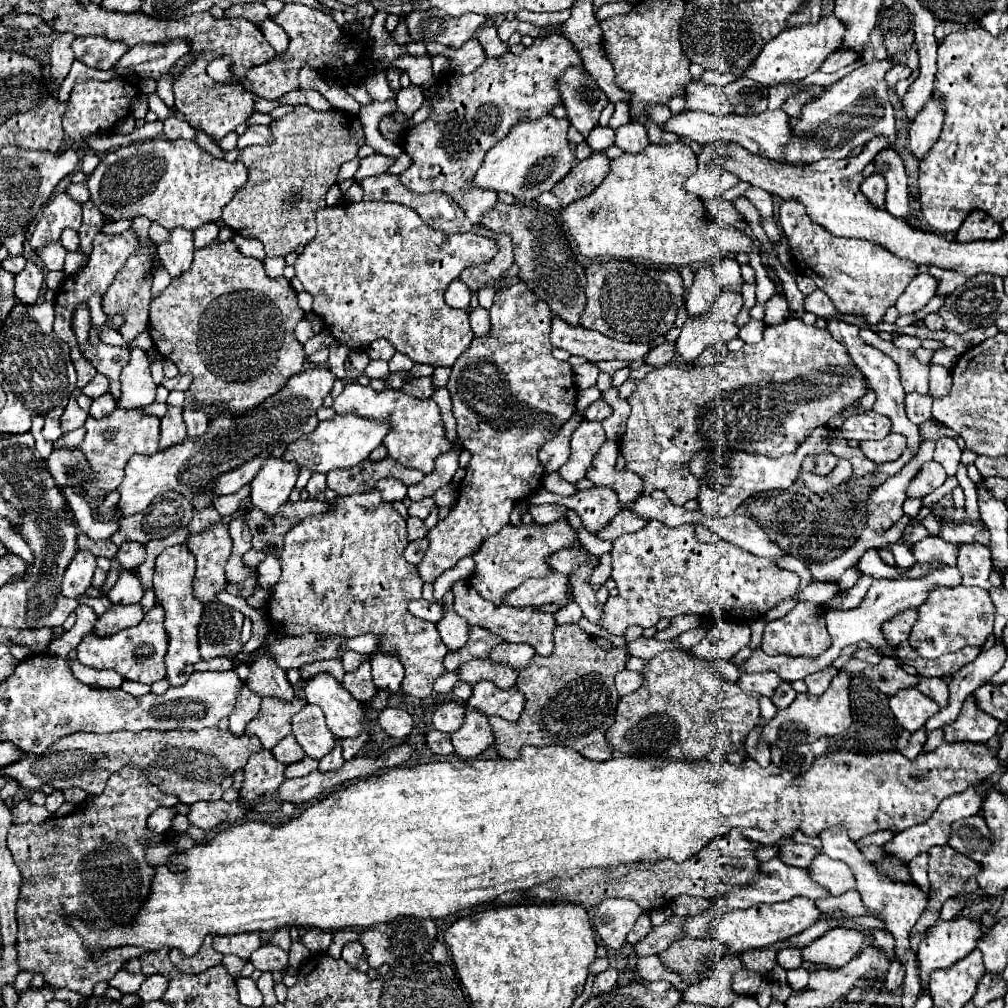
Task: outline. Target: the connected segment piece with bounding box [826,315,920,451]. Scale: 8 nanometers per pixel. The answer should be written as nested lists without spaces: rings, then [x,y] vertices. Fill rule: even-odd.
[[[838,315],[828,317],[826,323],[828,323],[826,329],[830,331],[830,335],[848,349],[848,353],[850,353],[852,361],[856,363],[856,367],[862,371],[862,375],[866,375],[868,385],[876,391],[876,403],[874,403],[874,409],[872,409],[872,411],[876,411],[876,413],[880,413],[880,415],[886,415],[886,417],[892,421],[892,431],[894,431],[894,433],[902,433],[902,435],[908,439],[908,447],[910,447],[912,451],[918,451],[920,433],[918,433],[918,427],[908,419],[908,415],[906,415],[906,411],[904,411],[904,397],[906,397],[906,393],[904,393],[904,389],[902,389],[902,385],[900,385],[900,375],[898,375],[896,363],[894,363],[888,355],[884,355],[882,351],[878,351],[876,347],[866,345],[866,343],[860,339],[860,335],[858,335],[858,327],[850,325],[850,323],[844,323]]]

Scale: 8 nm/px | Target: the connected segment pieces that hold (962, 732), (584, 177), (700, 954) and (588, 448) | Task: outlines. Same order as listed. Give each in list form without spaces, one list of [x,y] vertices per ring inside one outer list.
[[[968,695],[958,719],[942,729],[944,729],[944,739],[948,743],[956,743],[956,741],[986,743],[988,739],[994,737],[998,725],[1000,725],[1000,721],[994,719],[992,715],[984,713],[982,709],[978,709],[974,695]]]
[[[592,153],[588,159],[580,161],[568,177],[564,177],[558,185],[554,185],[552,193],[562,201],[566,207],[568,203],[594,193],[606,175],[610,173],[610,159],[602,153]]]
[[[682,937],[674,941],[666,951],[662,951],[658,957],[664,963],[664,967],[676,971],[682,975],[684,981],[698,983],[700,981],[700,971],[712,965],[706,965],[704,959],[708,955],[720,955],[724,953],[726,947],[722,947],[716,939],[688,939]]]
[[[582,421],[578,425],[578,429],[572,433],[570,439],[570,449],[572,455],[568,459],[568,463],[564,463],[560,467],[560,475],[562,479],[570,481],[570,483],[578,483],[580,479],[586,477],[588,467],[592,465],[594,455],[598,453],[600,445],[606,441],[602,423],[592,423],[592,421]]]

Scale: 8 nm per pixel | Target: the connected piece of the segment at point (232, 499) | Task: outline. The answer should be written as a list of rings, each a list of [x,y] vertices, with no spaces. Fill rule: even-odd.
[[[246,485],[246,487],[242,487],[240,491],[236,491],[234,495],[224,495],[224,497],[216,497],[214,501],[212,501],[212,505],[214,505],[214,509],[222,515],[222,517],[226,517],[226,515],[232,515],[232,513],[236,513],[238,511],[238,505],[240,505],[240,501],[244,499],[244,497],[248,497],[250,495],[250,485]]]

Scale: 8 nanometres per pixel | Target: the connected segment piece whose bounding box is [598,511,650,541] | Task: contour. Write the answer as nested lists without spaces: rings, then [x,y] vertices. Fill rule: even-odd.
[[[620,511],[620,513],[610,521],[610,527],[606,527],[606,531],[600,531],[598,537],[600,537],[600,539],[608,539],[608,541],[614,541],[614,539],[618,539],[620,535],[640,531],[642,527],[646,527],[648,521],[650,521],[650,519],[632,515],[630,511]]]

